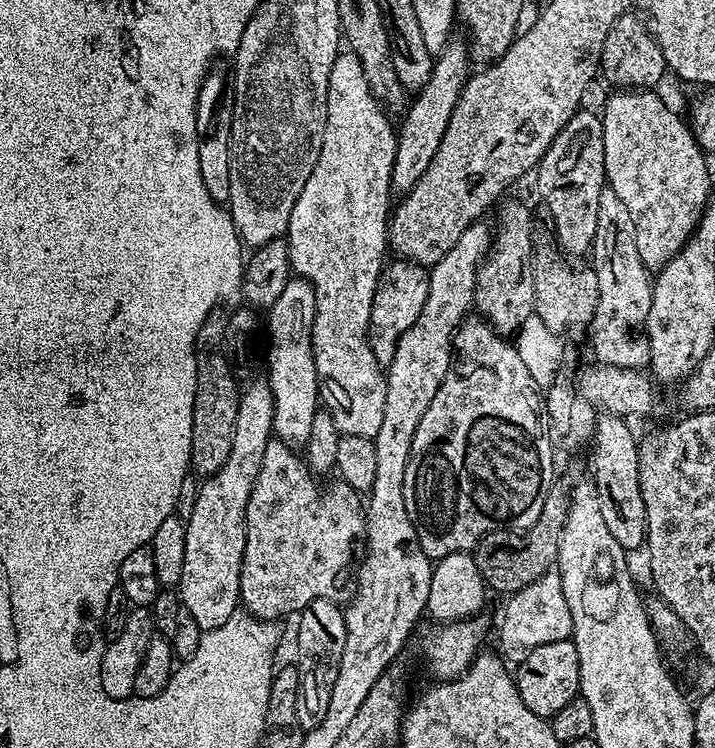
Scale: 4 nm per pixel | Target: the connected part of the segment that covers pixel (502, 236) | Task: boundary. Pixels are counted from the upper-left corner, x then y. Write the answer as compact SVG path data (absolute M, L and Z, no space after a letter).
M507 200L499 205L500 221L494 224L492 247L476 269L474 301L475 309L480 310L479 315L505 338L511 337L511 332L520 332L523 322L536 307L532 277L532 212L520 200Z

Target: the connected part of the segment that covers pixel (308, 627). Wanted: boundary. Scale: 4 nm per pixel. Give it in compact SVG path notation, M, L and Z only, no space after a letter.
M335 599L315 600L299 613L300 625L296 628L296 648L300 651L300 693L298 694L298 722L305 732L314 730L326 710L330 710L330 693L338 678L338 666L342 662L342 650L346 650L346 622L344 608L335 604Z

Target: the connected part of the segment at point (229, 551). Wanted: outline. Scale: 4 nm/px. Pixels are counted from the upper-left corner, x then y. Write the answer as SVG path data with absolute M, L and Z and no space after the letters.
M260 378L249 388L240 393L238 406L238 422L234 426L234 446L230 446L230 458L212 476L207 477L199 485L197 501L194 503L194 514L186 523L186 558L182 561L182 578L178 585L183 611L194 618L201 633L214 630L226 623L231 616L237 615L240 603L240 575L242 574L242 558L246 548L246 502L250 502L250 494L254 490L254 482L258 478L258 470L262 466L262 454L266 454L266 446L273 439L272 422L274 420L274 398L267 379Z

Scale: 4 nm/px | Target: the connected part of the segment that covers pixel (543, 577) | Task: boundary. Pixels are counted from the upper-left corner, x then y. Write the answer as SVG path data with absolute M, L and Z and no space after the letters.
M553 570L537 575L537 580L532 580L528 585L517 587L511 593L508 605L504 608L504 617L500 620L500 648L499 655L509 665L515 666L530 654L530 650L538 650L538 646L547 646L549 642L562 642L572 635L572 619L570 618L570 605L566 602L566 594L562 594L562 578L559 571Z

